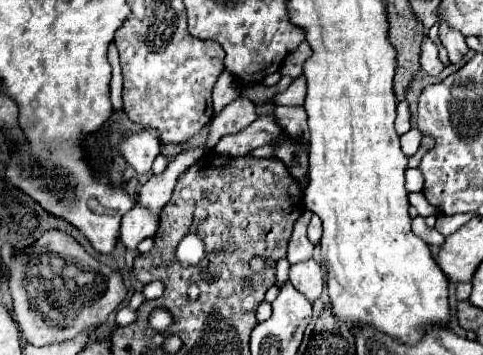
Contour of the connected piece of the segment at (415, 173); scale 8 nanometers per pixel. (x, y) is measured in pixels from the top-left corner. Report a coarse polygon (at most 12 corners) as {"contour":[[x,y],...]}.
{"contour":[[420,168],[406,170],[406,190],[422,192],[424,176]]}

